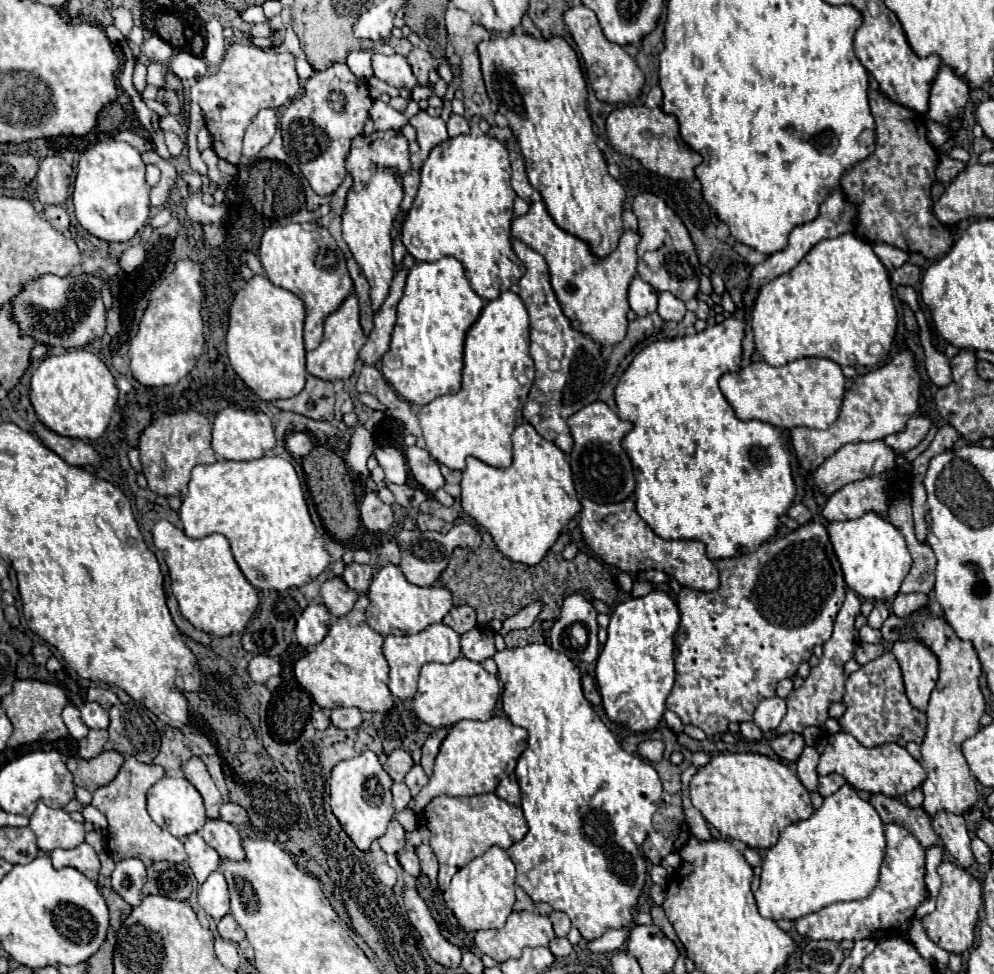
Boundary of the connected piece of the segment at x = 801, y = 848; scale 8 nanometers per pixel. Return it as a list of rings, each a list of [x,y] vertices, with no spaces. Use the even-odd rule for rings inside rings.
[[[845,784],[835,794],[823,800],[823,806],[813,812],[809,820],[789,824],[775,846],[769,848],[763,858],[761,886],[755,892],[759,914],[771,920],[797,920],[833,902],[849,902],[865,898],[879,880],[879,866],[885,856],[885,832],[877,810],[857,796],[857,792]]]

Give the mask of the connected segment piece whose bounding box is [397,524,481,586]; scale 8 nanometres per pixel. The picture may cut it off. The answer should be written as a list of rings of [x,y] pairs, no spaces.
[[[457,524],[445,536],[439,534],[439,532],[421,532],[419,528],[401,530],[399,536],[397,536],[397,544],[401,548],[401,564],[399,564],[399,568],[403,570],[405,578],[415,586],[431,586],[439,578],[439,572],[447,566],[447,560],[451,558],[453,548],[457,548],[457,546],[477,548],[481,544],[481,536],[473,526]]]

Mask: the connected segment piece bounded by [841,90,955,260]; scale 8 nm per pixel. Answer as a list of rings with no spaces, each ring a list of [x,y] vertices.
[[[879,90],[869,92],[869,106],[877,124],[877,148],[841,178],[841,190],[847,200],[859,206],[855,234],[869,244],[885,242],[905,252],[921,252],[925,258],[935,260],[951,248],[955,228],[943,226],[933,214],[931,186],[935,182],[939,154],[927,142],[925,116],[903,108]]]

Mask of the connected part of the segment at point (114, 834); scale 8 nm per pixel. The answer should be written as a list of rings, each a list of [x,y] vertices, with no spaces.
[[[125,756],[125,764],[121,766],[117,778],[93,792],[93,806],[107,816],[107,850],[115,862],[125,858],[139,858],[145,866],[157,860],[167,862],[183,862],[187,854],[183,850],[183,842],[171,836],[169,832],[161,830],[147,814],[145,808],[145,794],[147,790],[165,776],[165,770],[155,764],[141,764],[135,756]]]

